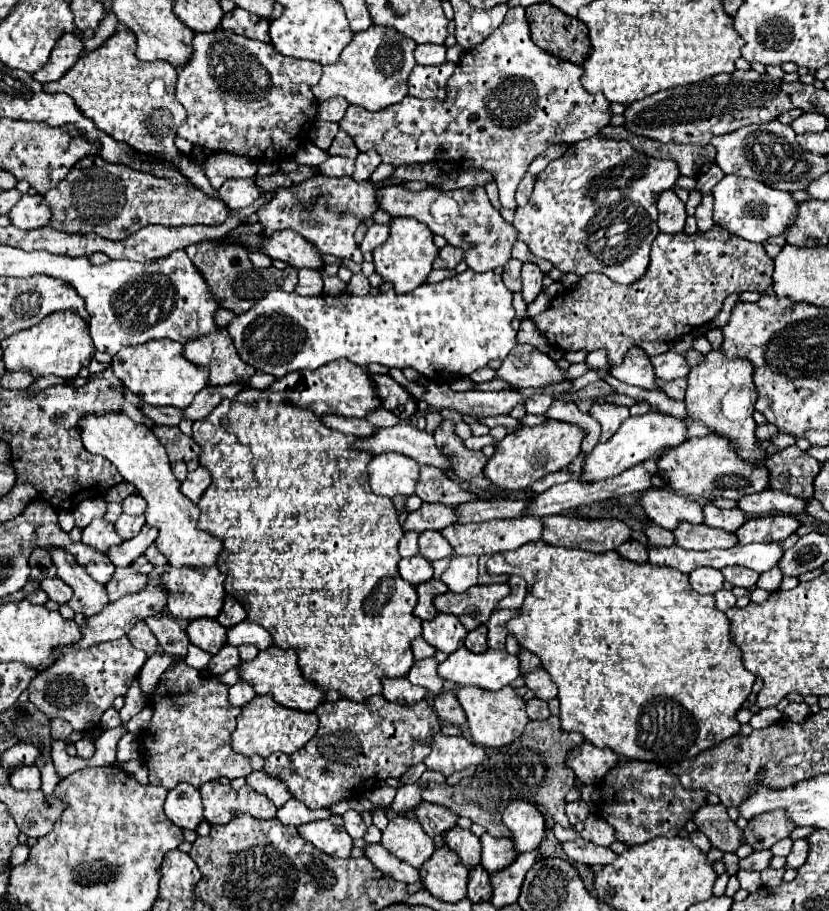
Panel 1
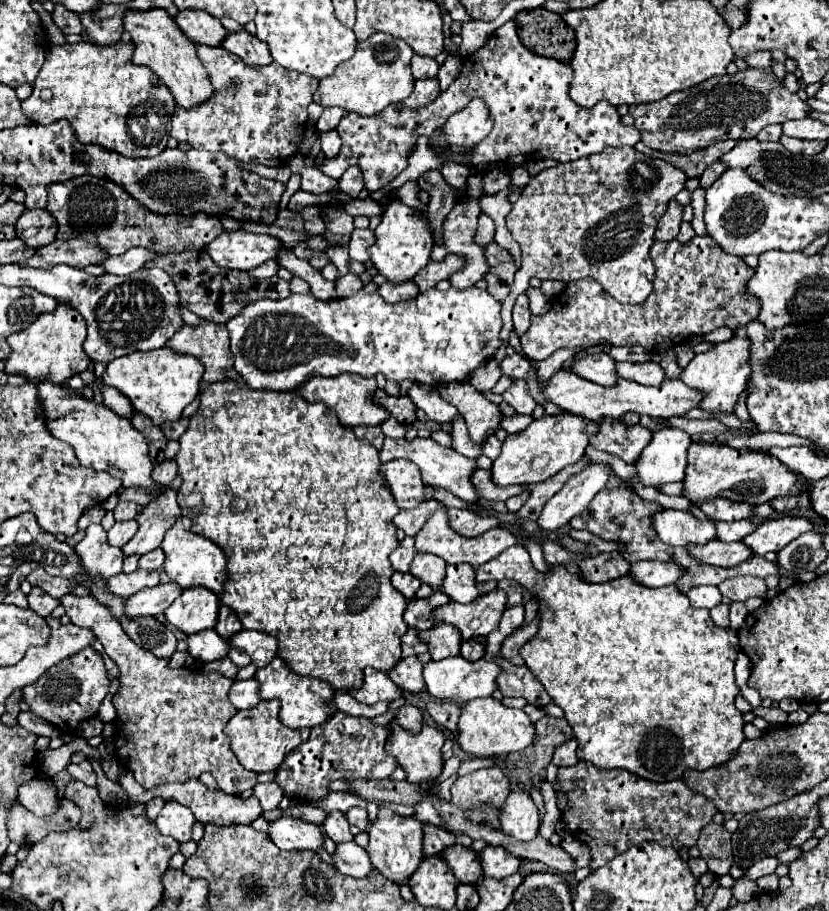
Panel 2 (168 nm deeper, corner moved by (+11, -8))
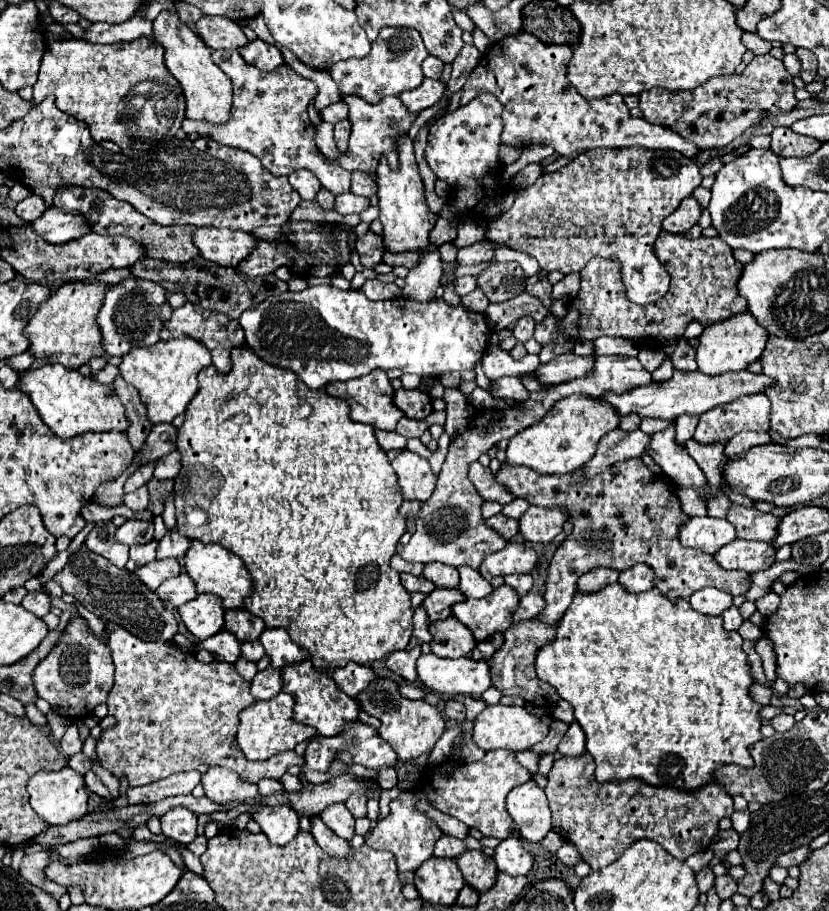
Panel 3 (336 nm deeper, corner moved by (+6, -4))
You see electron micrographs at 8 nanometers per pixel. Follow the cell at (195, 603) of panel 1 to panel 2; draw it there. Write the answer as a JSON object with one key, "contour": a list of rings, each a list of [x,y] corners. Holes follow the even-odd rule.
{"contour":[[[188,588],[164,612],[166,620],[182,632],[196,634],[214,628],[218,620],[220,600],[208,588]]]}

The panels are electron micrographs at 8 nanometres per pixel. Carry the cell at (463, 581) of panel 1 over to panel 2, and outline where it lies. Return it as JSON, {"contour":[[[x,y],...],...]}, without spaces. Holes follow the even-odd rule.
{"contour":[[[470,564],[446,566],[446,578],[444,578],[442,592],[460,604],[474,602],[480,596],[476,588],[476,580],[474,580],[474,568]]]}

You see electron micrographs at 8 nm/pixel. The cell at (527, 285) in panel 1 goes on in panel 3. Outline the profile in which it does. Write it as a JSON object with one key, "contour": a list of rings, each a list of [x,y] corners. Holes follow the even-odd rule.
{"contour":[[[519,318],[517,326],[513,330],[513,336],[519,342],[525,342],[525,340],[529,340],[533,336],[533,328],[535,328],[535,320],[533,318]]]}

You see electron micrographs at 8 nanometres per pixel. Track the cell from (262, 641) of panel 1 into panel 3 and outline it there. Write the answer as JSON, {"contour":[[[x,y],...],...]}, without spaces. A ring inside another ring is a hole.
{"contour":[[[265,628],[259,636],[259,642],[263,644],[265,654],[271,658],[273,668],[281,668],[285,664],[307,658],[307,652],[289,638],[285,628]]]}

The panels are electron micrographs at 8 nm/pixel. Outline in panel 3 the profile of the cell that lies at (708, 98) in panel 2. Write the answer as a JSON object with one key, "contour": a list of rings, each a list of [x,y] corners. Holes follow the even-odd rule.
{"contour":[[[771,54],[755,56],[743,74],[715,76],[713,80],[681,94],[661,92],[661,88],[655,88],[641,92],[639,98],[639,110],[647,122],[677,132],[701,150],[723,148],[731,144],[733,138],[741,136],[749,126],[757,126],[767,116],[789,112],[797,104],[791,74],[785,70],[783,62],[775,60]]]}

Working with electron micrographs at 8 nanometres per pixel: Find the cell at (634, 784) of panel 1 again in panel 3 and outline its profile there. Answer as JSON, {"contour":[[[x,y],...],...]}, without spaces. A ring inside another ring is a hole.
{"contour":[[[587,752],[579,758],[555,760],[547,780],[545,794],[553,814],[553,830],[571,840],[593,870],[615,862],[635,840],[643,838],[657,840],[669,854],[685,860],[705,850],[719,830],[719,820],[733,814],[733,798],[715,782],[697,790],[653,788],[641,780],[599,784],[593,776],[593,756]]]}

